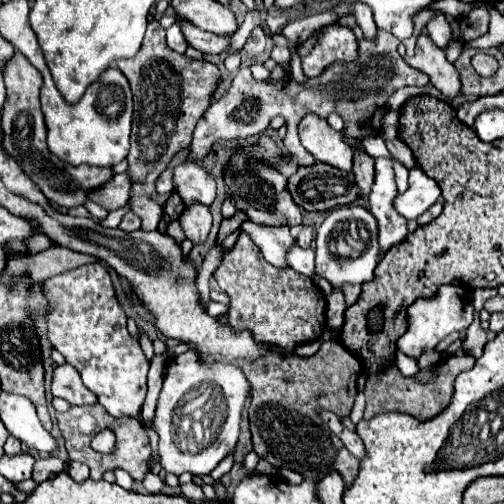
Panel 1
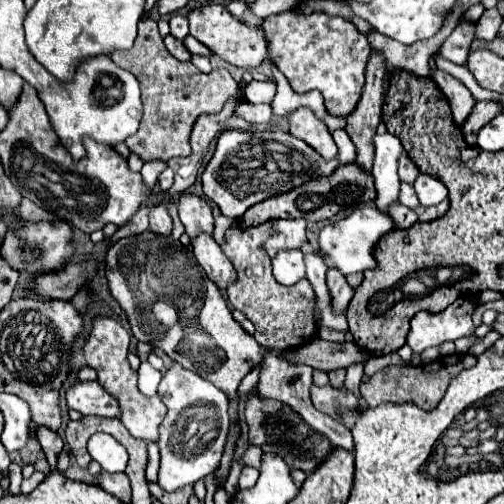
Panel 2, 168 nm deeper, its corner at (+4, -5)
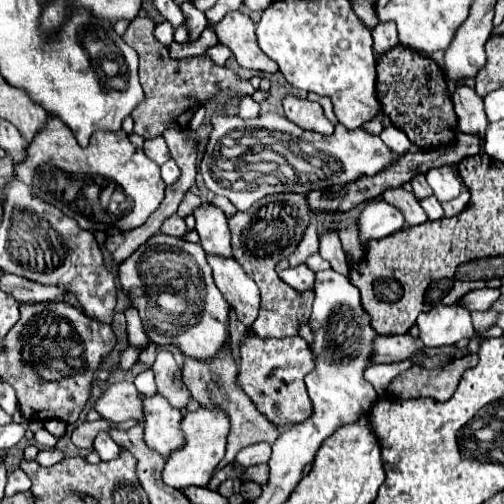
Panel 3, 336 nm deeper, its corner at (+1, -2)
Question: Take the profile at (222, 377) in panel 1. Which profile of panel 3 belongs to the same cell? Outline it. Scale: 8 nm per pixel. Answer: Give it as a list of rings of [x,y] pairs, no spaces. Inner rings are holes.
[[[203,406],[197,412],[187,412],[183,416],[181,428],[185,432],[187,444],[167,458],[167,464],[165,464],[165,470],[163,470],[163,482],[167,486],[179,490],[179,492],[183,492],[189,486],[207,486],[207,482],[211,480],[217,464],[225,456],[225,444],[227,444],[227,434],[229,434],[229,420],[219,408],[207,410]]]

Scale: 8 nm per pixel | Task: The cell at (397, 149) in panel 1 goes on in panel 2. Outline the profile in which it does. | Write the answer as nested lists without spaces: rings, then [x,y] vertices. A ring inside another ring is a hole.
[[[400,155],[398,175],[400,175],[400,181],[406,181],[406,183],[414,183],[414,179],[420,175],[418,169],[416,169],[416,165],[408,159],[408,155]]]

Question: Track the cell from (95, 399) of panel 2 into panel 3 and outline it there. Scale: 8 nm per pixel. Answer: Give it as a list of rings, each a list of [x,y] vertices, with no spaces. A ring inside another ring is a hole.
[[[133,382],[109,384],[105,394],[95,402],[95,410],[109,422],[143,422],[143,394]]]

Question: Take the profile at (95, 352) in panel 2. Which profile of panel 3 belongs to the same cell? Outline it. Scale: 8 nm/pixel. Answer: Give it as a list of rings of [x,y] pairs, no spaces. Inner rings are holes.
[[[145,398],[143,408],[147,446],[165,458],[171,456],[185,442],[185,434],[181,430],[181,410],[173,408],[165,398]]]

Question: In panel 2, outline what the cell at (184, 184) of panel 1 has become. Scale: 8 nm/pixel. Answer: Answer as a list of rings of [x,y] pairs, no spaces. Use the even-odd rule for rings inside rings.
[[[182,193],[178,199],[178,215],[182,225],[186,227],[188,237],[194,237],[200,231],[212,233],[214,229],[214,217],[212,217],[212,207],[206,199],[192,195],[192,193]]]

